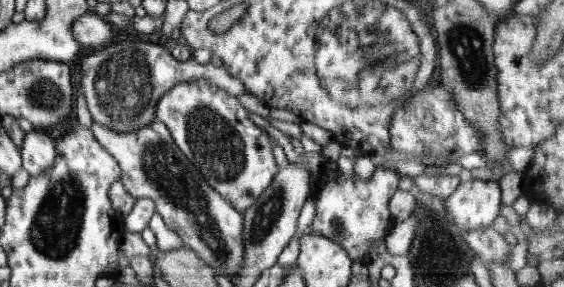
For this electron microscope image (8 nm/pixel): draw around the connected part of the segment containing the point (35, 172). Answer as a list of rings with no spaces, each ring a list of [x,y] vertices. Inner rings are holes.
[[[42,130],[25,132],[21,148],[22,167],[31,177],[43,175],[55,164],[55,141]]]

